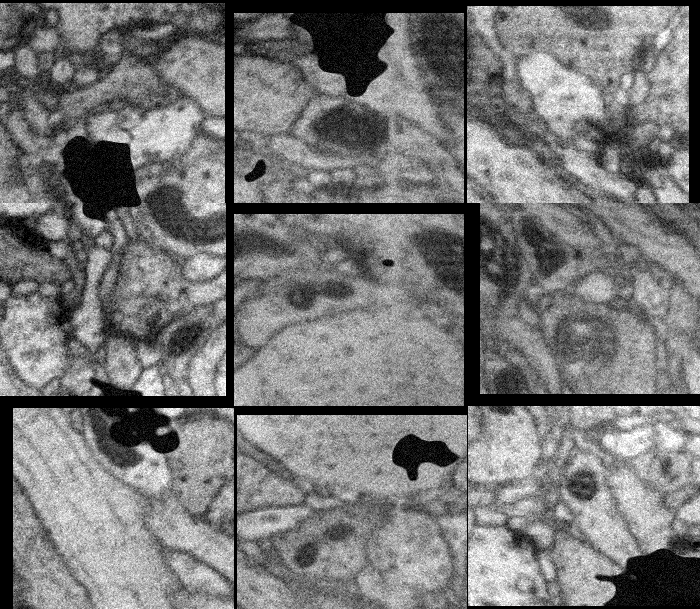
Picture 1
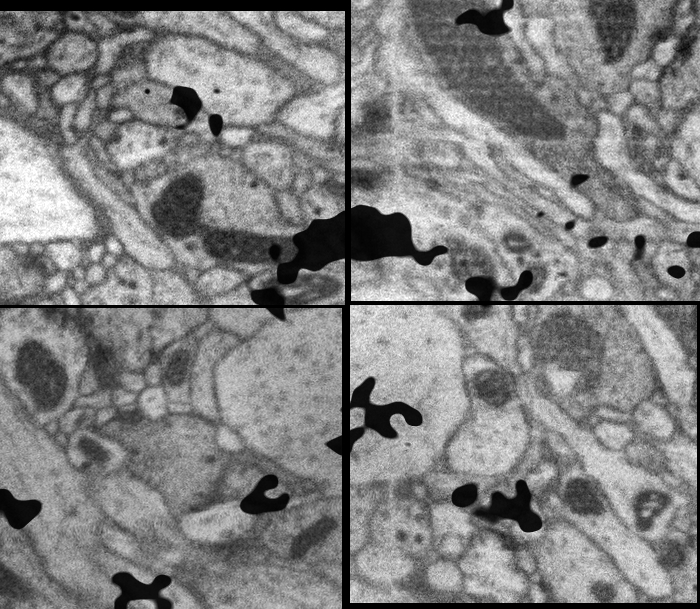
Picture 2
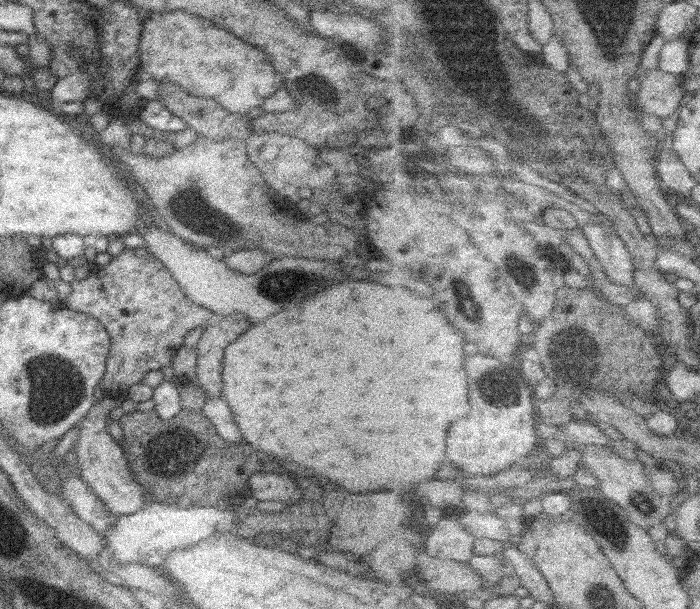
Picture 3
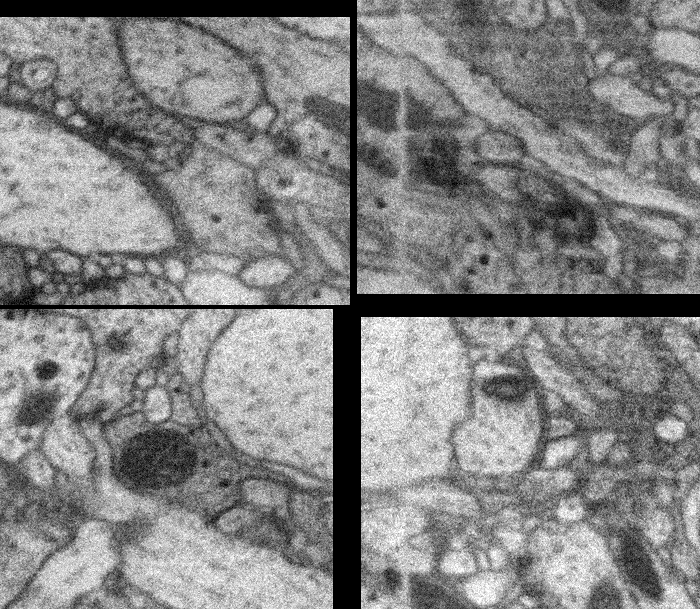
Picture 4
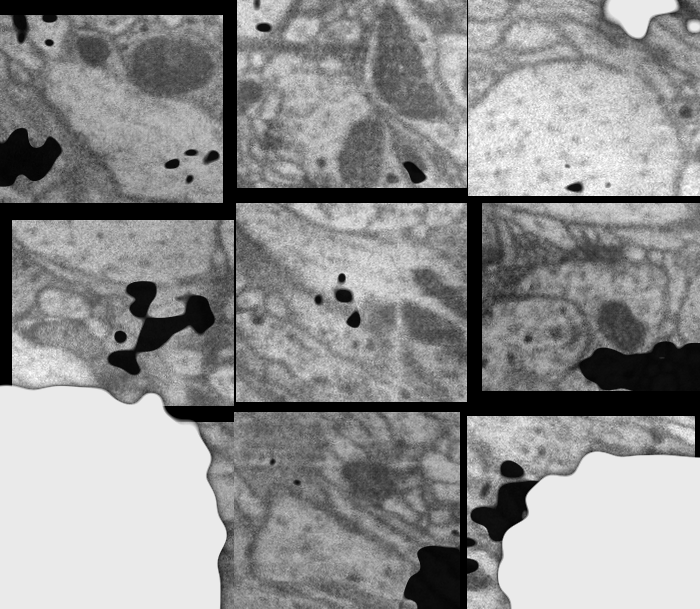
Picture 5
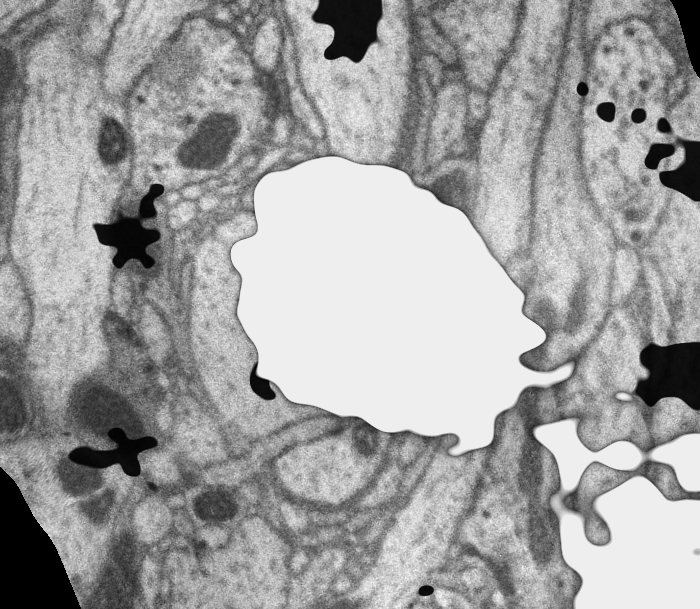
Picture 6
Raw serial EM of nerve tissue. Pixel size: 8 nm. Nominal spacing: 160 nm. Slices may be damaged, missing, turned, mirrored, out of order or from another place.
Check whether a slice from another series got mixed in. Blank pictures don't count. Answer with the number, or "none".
none

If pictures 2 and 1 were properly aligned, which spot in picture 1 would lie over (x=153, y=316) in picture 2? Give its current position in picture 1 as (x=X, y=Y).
(x=154, y=302)

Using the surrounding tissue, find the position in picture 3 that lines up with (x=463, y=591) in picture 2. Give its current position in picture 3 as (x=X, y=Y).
(x=467, y=598)

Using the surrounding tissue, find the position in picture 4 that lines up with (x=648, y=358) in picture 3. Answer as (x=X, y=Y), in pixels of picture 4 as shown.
(x=659, y=370)

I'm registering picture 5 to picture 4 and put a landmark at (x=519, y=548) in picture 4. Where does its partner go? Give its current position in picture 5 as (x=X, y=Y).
(x=278, y=115)

